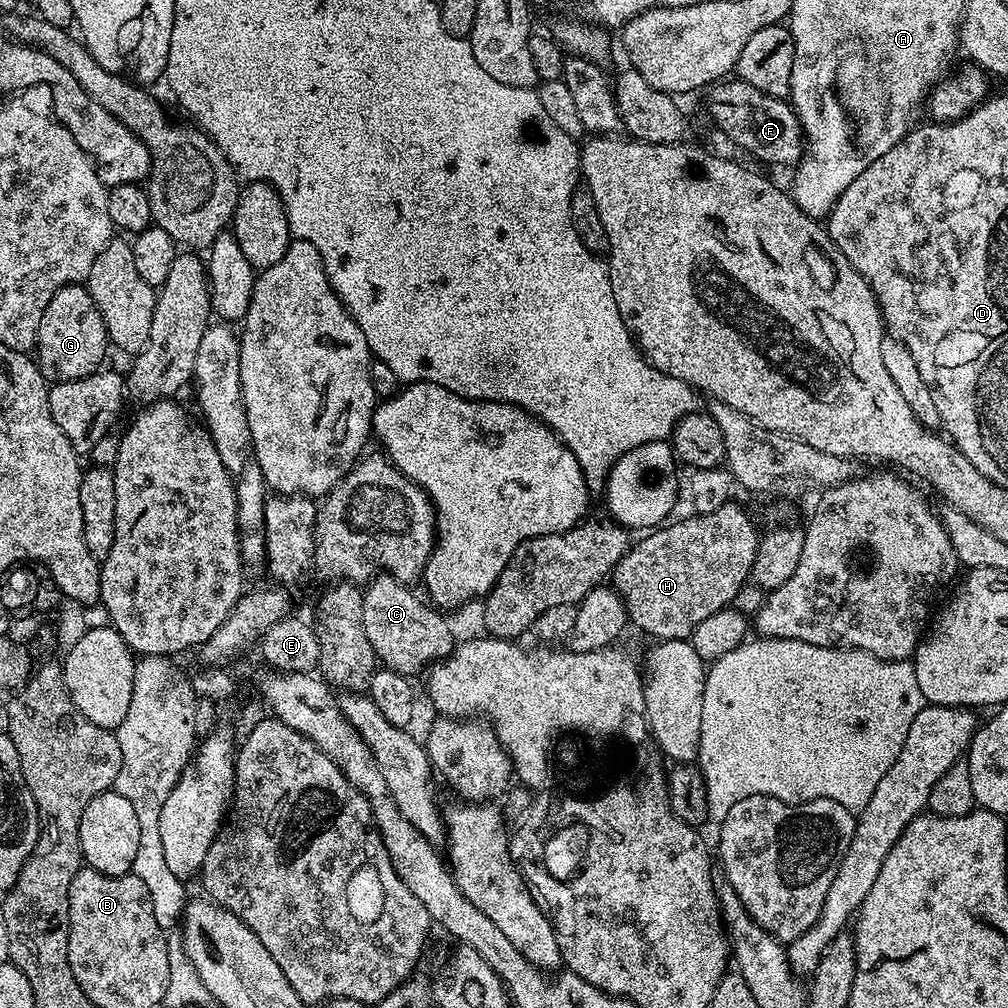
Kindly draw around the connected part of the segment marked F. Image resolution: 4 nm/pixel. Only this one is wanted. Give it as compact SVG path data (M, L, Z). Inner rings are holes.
M725 78L711 85L706 94L713 122L734 143L741 144L766 164L795 166L800 163L806 152L804 131L800 128L801 120L787 99L766 94L758 90L758 86L750 86L750 82L739 78Z

